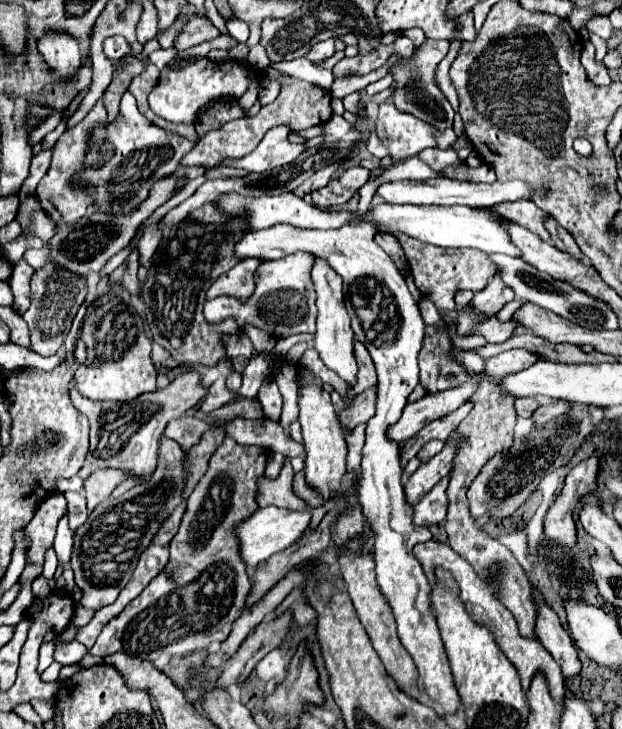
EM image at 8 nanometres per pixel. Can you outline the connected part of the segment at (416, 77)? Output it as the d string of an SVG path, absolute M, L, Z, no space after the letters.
M427 39L419 53L413 55L411 59L397 63L393 67L393 85L395 85L395 95L393 95L393 103L399 111L411 113L415 117L419 117L425 123L431 123L433 127L439 127L439 131L445 131L447 127L453 127L453 107L449 105L449 101L445 99L445 95L439 91L439 87L433 81L435 75L435 67L437 63L447 55L449 51L449 41L435 41L435 39Z

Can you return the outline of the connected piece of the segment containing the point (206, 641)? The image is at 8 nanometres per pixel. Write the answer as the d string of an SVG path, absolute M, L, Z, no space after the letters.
M231 437L219 445L219 449L209 459L209 469L203 479L197 483L193 493L187 499L187 509L181 519L179 533L171 541L171 561L169 565L141 591L131 605L125 607L119 617L113 617L95 642L95 656L105 658L117 651L127 651L131 657L155 661L165 655L187 655L197 649L207 649L211 643L225 641L235 619L241 617L245 599L251 591L251 581L245 575L245 565L239 559L237 539L233 533L233 525L249 517L259 505L255 503L257 479L265 471L267 451L255 445L239 445Z

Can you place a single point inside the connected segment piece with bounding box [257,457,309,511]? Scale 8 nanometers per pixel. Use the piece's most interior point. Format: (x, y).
(278, 492)

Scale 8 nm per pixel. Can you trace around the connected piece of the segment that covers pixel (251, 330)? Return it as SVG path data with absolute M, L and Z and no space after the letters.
M249 325L245 327L245 333L249 335L249 339L251 339L253 347L255 347L259 353L271 353L271 351L273 351L275 341L273 341L267 333L263 333L263 331L255 329L255 327L249 327Z

